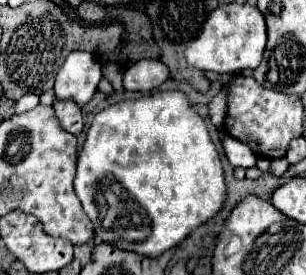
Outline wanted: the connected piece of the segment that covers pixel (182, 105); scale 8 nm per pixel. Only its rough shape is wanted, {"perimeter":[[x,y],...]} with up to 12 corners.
{"perimeter":[[177,89],[99,111],[75,191],[109,245],[157,257],[225,201]]}

